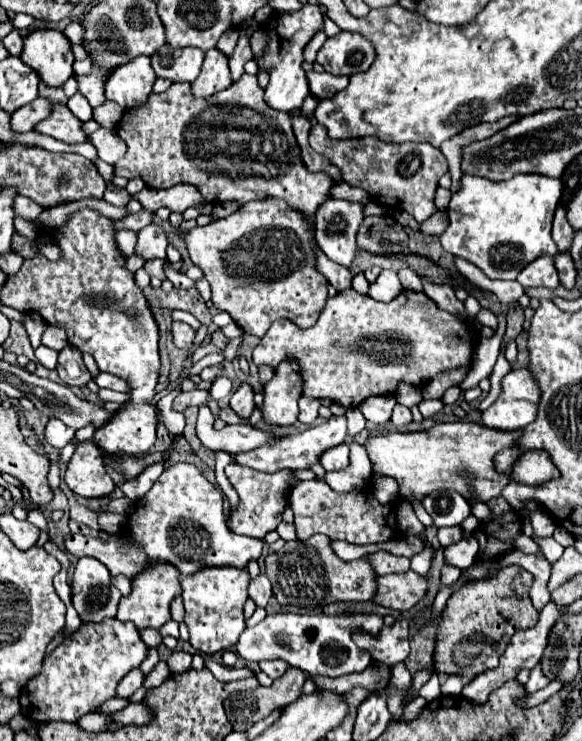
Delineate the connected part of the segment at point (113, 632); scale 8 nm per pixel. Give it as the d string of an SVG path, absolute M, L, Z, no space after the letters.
M104 619L100 625L86 625L62 641L42 663L42 671L22 687L22 713L36 723L68 721L76 723L82 715L98 709L106 699L114 697L120 679L138 667L148 655L148 645L140 639L134 623Z

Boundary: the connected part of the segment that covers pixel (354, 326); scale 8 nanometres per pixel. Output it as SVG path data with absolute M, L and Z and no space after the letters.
M348 289L328 299L316 325L310 329L294 327L294 323L288 319L274 321L268 333L264 335L264 339L254 349L252 359L258 367L268 365L274 371L282 361L292 359L300 367L304 397L312 397L312 399L328 397L346 407L356 407L372 395L392 393L398 381L406 381L410 385L420 387L420 385L426 385L430 377L446 369L454 369L458 365L470 365L476 341L478 341L478 333L474 329L458 321L454 315L438 309L438 305L432 299L428 299L424 293L402 291L394 301L378 303L368 295L360 295L354 289Z

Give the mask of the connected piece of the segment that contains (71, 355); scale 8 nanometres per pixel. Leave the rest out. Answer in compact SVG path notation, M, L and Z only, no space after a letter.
M68 345L60 351L60 357L58 357L58 365L56 365L56 371L60 375L60 379L66 383L66 385L74 385L74 387L86 387L88 381L92 379L90 371L86 369L84 361L82 361L82 351L78 351L76 347Z

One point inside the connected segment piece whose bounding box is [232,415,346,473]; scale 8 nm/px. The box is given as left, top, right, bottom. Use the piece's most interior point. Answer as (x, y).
(298, 451)

